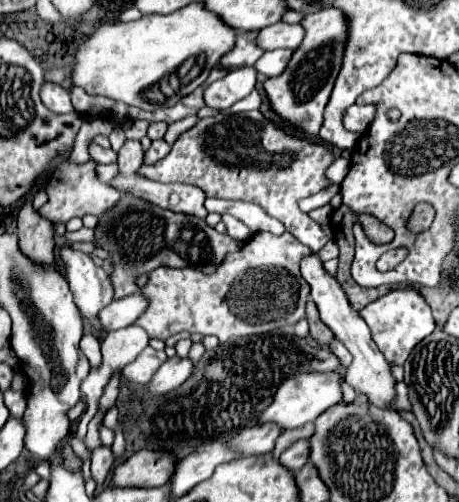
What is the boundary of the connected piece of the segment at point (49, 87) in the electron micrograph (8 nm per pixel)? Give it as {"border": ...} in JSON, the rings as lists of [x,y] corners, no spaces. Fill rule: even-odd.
{"border":[[[45,83],[43,85],[43,89],[41,89],[41,101],[53,113],[69,113],[69,111],[73,111],[69,91],[65,91],[61,85],[55,85],[55,83]]]}

